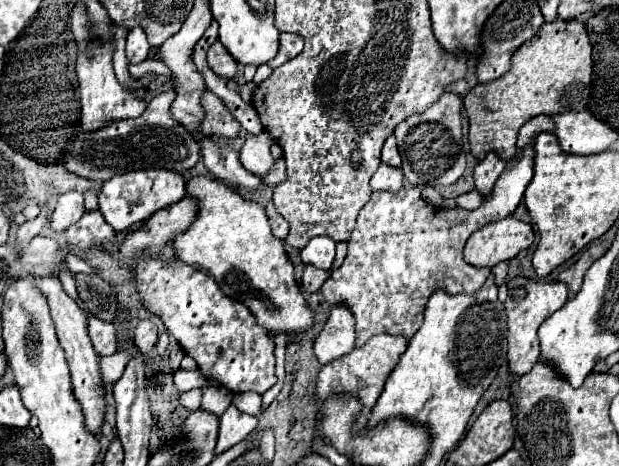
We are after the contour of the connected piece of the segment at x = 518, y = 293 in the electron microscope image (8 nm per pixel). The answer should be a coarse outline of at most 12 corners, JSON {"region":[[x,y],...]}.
{"region":[[508,282],[508,372],[540,356],[538,328],[568,300],[560,282]]}

